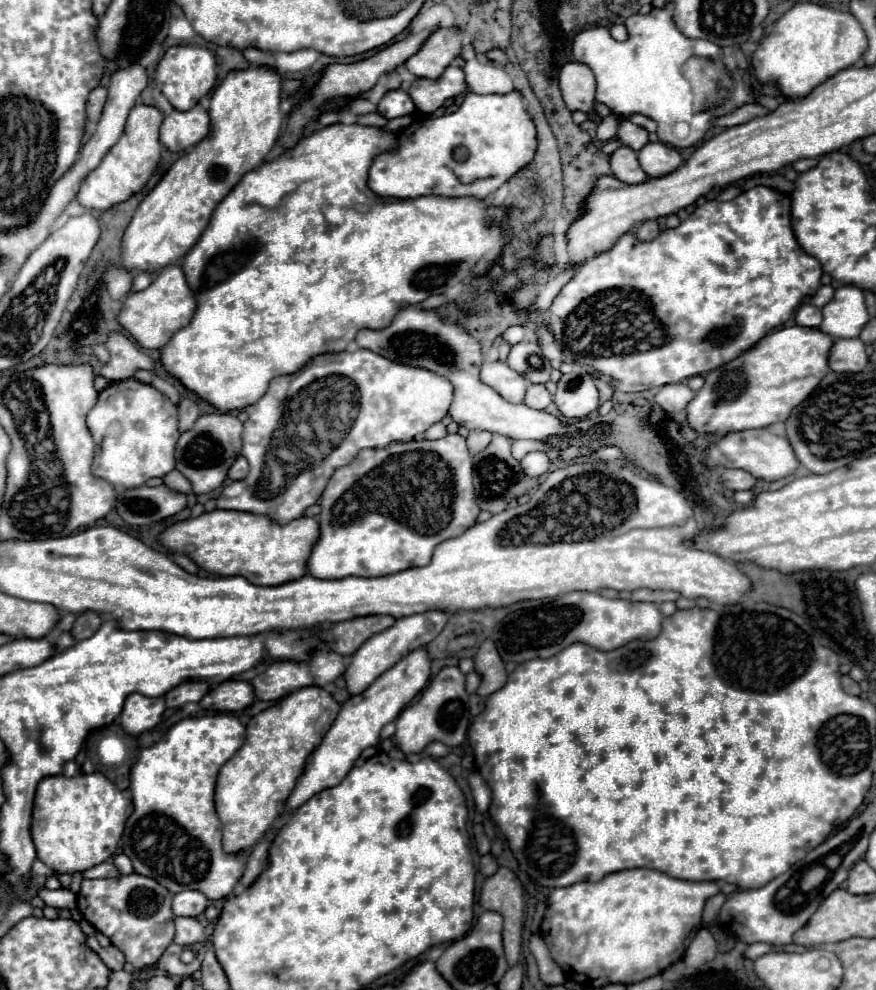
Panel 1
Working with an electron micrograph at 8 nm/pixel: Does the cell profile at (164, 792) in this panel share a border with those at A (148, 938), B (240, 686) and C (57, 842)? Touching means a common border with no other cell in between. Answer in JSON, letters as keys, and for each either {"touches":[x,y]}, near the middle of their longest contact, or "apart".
{"A":{"touches":[155,881]},"B":{"touches":[221,712]},"C":{"touches":[127,818]}}

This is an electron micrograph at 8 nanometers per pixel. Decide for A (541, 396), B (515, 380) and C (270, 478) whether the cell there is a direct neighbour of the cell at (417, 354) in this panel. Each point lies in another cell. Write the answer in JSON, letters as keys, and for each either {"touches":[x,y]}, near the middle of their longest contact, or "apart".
{"A":{"touches":[532,407]},"B":{"touches":[495,389]},"C":{"touches":[415,367]}}

